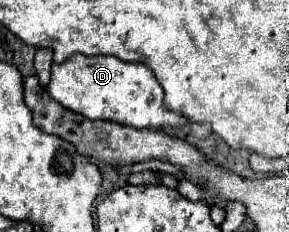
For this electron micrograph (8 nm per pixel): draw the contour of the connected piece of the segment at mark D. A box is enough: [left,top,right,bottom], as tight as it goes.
[47,54,187,128]

